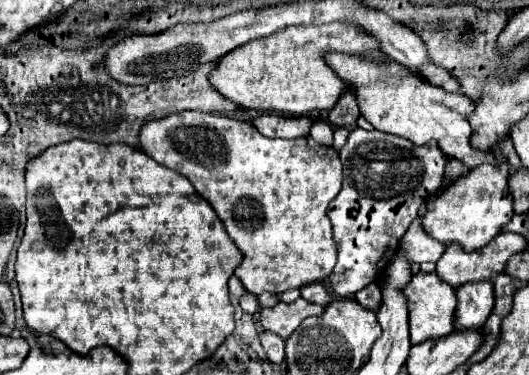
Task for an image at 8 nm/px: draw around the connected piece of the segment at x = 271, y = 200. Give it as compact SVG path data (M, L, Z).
M184 110L152 120L142 128L140 140L150 158L186 176L196 192L216 210L228 236L242 252L242 264L236 268L236 276L248 292L256 296L262 292L282 294L312 282L324 282L330 276L336 260L336 248L326 208L330 200L338 196L342 186L342 164L334 148L320 146L310 136L298 140L266 138L250 122L200 110Z

